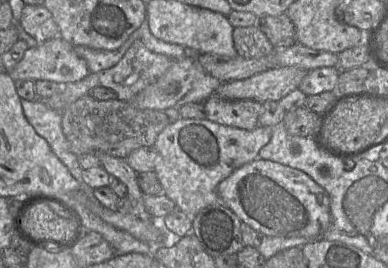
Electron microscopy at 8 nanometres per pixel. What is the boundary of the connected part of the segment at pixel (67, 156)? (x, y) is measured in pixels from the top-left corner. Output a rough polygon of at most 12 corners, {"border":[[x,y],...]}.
{"border":[[22,99],[25,118],[79,184],[78,156],[62,131],[62,111]]}

